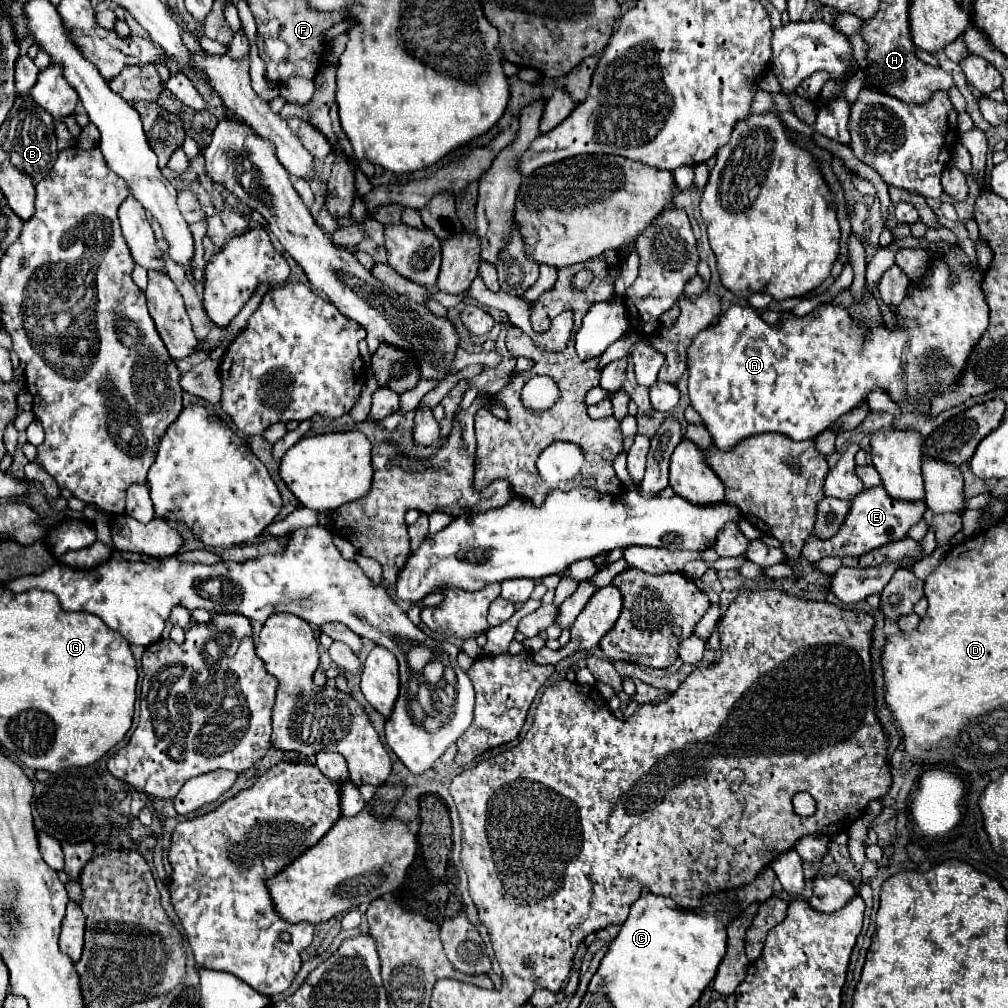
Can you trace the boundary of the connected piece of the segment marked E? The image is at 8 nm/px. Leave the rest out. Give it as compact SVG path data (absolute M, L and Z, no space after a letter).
M882 486L862 490L852 500L852 508L846 522L842 524L842 530L830 540L818 540L810 536L802 548L802 556L808 558L810 562L818 562L824 556L862 556L888 542L902 540L908 534L908 528L914 526L924 516L924 512L926 512L924 502L906 502L892 498Z

